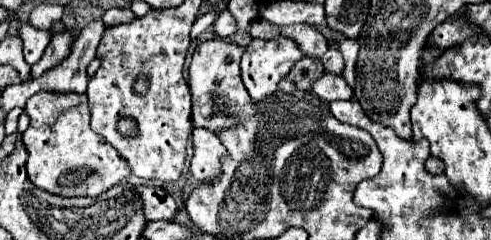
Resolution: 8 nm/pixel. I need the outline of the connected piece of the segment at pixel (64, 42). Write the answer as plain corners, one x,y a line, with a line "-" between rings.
67,29
65,33
57,33
51,37
51,43
47,45
43,57
31,67
31,73
33,77
39,77
43,75
47,69
55,67
61,59
65,59
71,51
71,43
73,43
73,33

